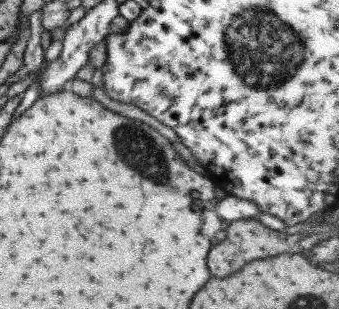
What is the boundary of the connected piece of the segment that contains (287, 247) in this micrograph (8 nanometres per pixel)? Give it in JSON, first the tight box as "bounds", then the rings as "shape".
{"bounds":[208,218,302,278],"shape":[[[258,218],[235,220],[228,226],[226,232],[228,232],[226,240],[216,244],[208,254],[208,268],[218,278],[226,278],[226,276],[234,274],[236,270],[240,270],[244,264],[248,264],[252,260],[272,257],[274,254],[279,255],[286,251],[302,252],[298,246],[298,242],[302,238],[300,233],[288,235],[285,232],[270,230],[262,225]]]}

